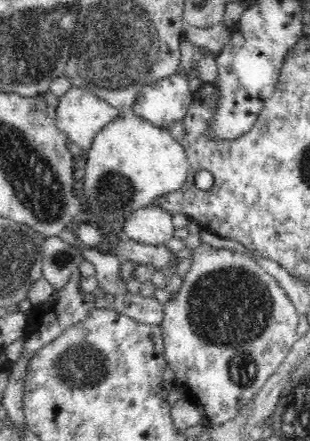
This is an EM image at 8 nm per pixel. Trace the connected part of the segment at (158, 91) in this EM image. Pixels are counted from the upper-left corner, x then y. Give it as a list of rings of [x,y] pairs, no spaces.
[[[179,72],[144,86],[137,94],[133,112],[153,125],[169,129],[169,126],[176,120],[183,120],[192,102],[193,92],[189,87],[188,76]]]

